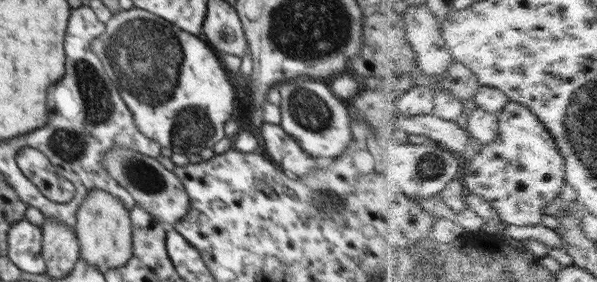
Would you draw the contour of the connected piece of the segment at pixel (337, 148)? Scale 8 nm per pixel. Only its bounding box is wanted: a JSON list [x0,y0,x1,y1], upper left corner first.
[280,78,352,158]

